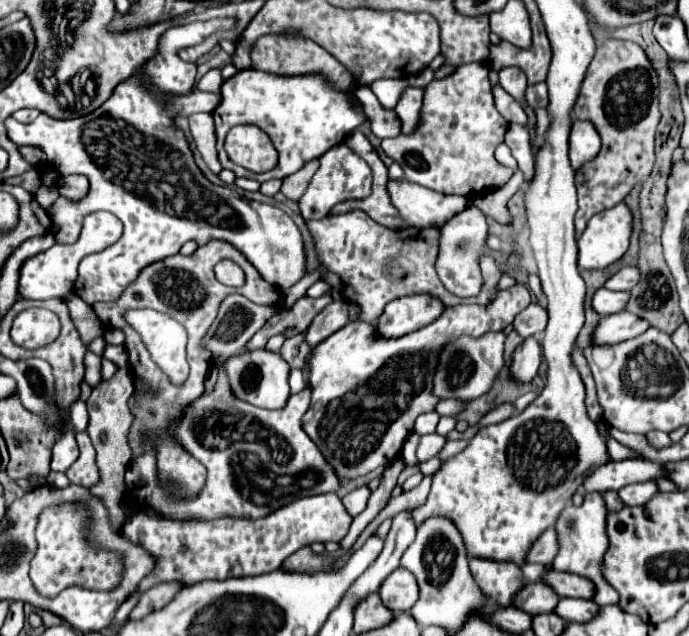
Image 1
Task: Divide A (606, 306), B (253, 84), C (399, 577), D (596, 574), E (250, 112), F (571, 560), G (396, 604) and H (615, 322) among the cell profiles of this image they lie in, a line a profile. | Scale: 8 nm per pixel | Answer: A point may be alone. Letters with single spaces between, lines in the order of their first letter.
A
B E
C G
D F
H

